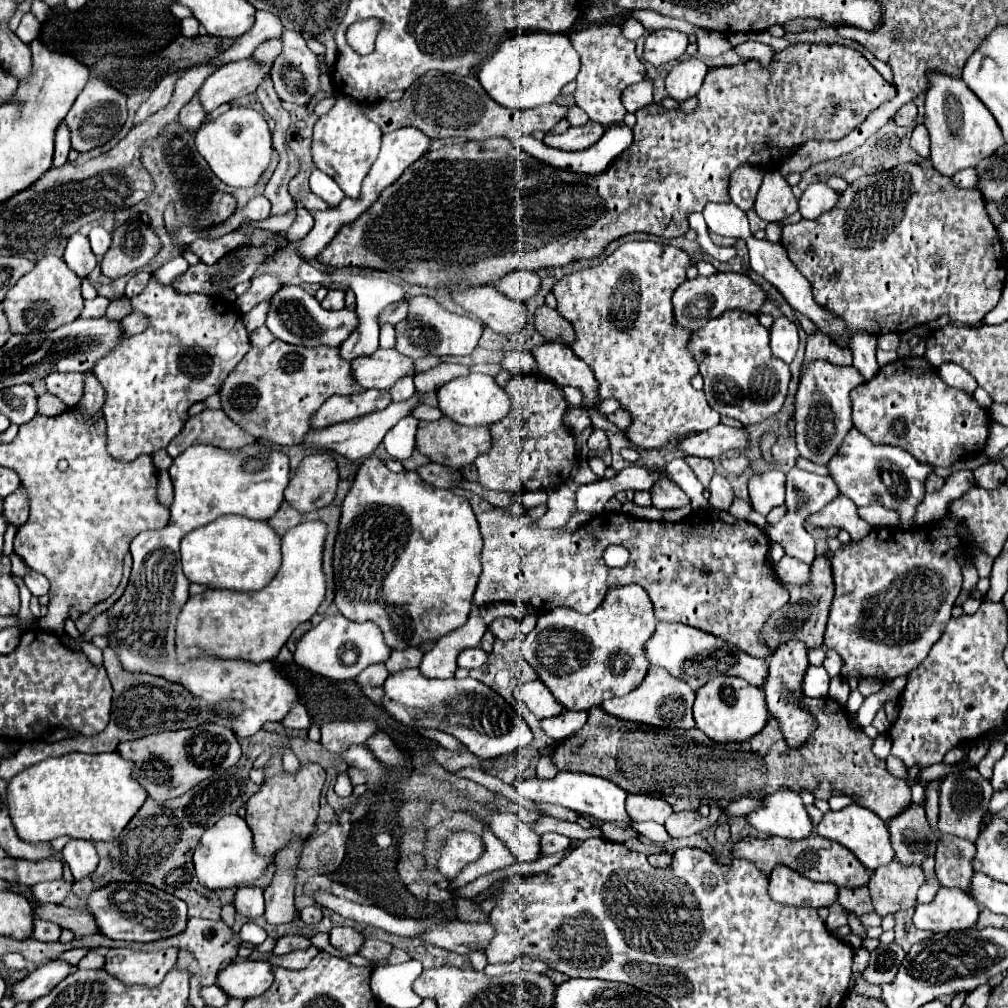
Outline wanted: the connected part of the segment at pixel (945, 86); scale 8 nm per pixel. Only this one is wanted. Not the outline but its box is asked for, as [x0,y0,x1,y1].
[924,72,1004,176]

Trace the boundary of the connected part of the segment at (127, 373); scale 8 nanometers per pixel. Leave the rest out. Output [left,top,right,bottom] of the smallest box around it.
[94,278,250,462]

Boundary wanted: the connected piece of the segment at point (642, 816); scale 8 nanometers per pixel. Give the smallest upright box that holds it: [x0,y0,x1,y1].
[626,794,672,824]

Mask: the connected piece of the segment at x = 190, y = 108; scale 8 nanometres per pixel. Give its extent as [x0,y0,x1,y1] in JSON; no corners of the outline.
[180,94,206,130]

